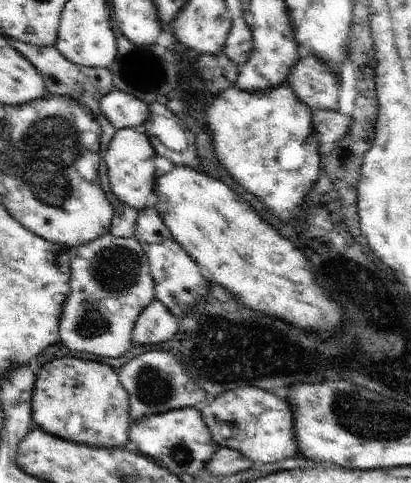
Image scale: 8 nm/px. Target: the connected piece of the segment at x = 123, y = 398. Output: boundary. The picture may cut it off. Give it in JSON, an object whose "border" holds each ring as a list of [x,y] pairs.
{"border":[[[72,357],[44,364],[35,380],[31,407],[34,426],[52,436],[94,448],[130,446],[130,398],[110,365]]]}

